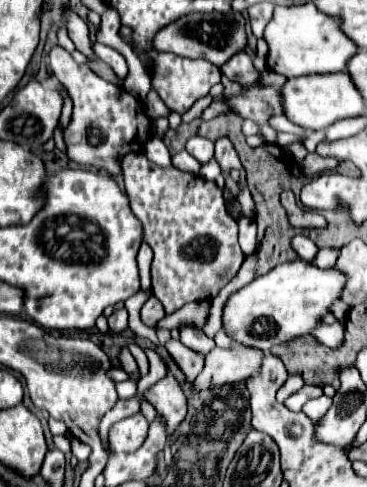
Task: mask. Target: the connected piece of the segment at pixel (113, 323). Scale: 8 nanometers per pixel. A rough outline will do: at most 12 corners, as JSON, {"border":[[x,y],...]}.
{"border":[[126,308],[115,310],[108,318],[112,333],[128,327]]}

